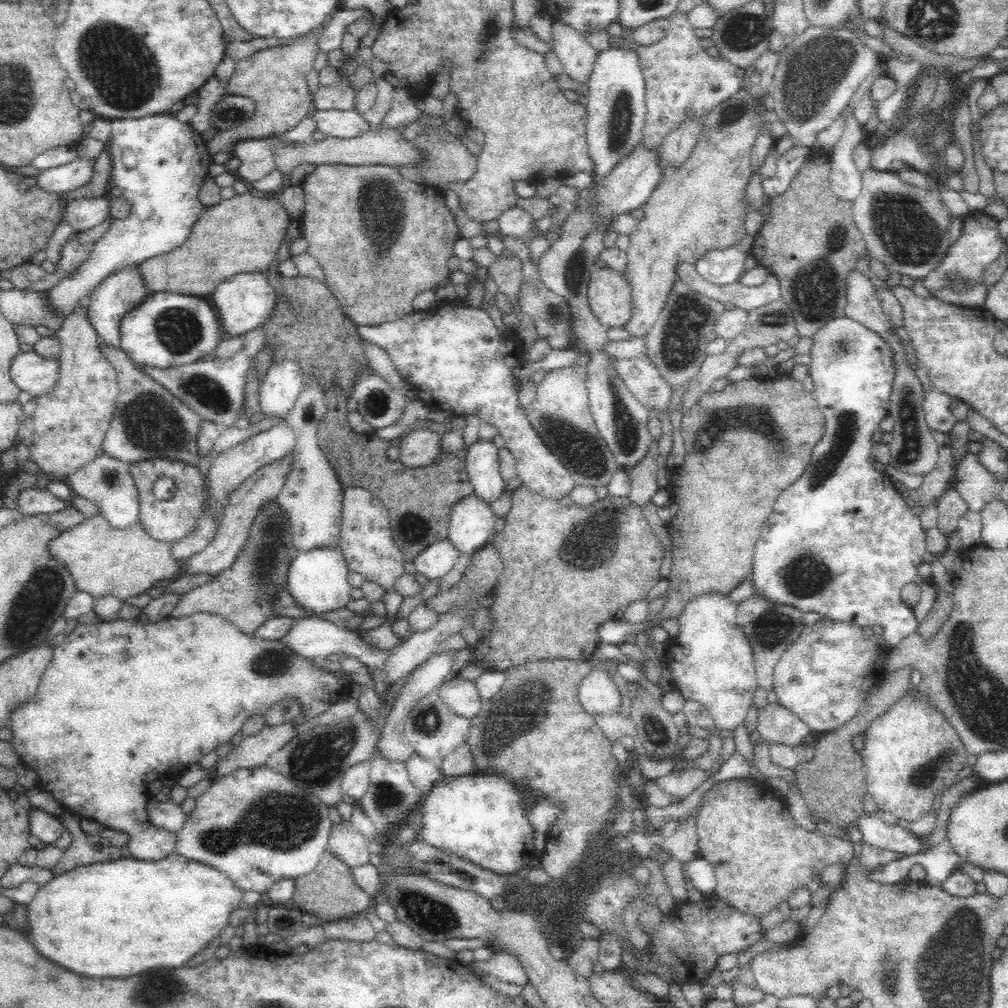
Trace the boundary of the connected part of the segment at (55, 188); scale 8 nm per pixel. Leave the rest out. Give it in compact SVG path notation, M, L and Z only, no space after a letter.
M77 158L64 165L44 169L36 176L36 185L40 185L44 191L48 192L70 192L92 180L94 164L96 164L96 159Z

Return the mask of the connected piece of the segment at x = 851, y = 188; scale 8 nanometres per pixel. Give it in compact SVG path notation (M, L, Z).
M855 113L846 115L843 133L829 156L831 191L838 197L853 201L860 192L861 172L854 162L854 148L862 145L863 126L856 121Z

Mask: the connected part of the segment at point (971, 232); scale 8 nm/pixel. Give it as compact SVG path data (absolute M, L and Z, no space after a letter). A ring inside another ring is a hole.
M982 210L971 211L962 219L963 227L959 239L952 242L946 256L942 258L942 262L934 268L934 271L928 272L923 280L920 280L931 294L934 290L942 290L948 286L957 292L962 292L962 290L970 290L976 284L982 284L982 269L994 262L1002 252L1004 240L998 233L998 219L987 215Z

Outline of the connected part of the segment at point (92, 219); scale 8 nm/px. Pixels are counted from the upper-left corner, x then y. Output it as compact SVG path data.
M108 194L100 198L70 200L65 209L68 224L73 232L84 232L98 226L109 215Z

